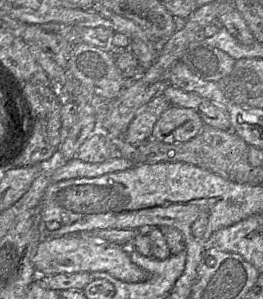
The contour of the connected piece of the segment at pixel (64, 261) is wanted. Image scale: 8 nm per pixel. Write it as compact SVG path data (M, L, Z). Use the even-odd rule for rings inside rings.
M79 233L62 237L43 237L37 246L32 261L39 276L102 271L130 283L143 282L149 277L147 270L131 261L127 247L101 242Z

